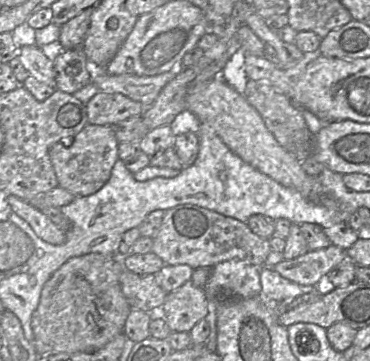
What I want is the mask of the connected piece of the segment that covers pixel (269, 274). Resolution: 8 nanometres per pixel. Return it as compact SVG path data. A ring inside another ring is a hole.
M271 250L265 261L267 268L261 270L260 273L262 296L267 301L276 304L285 300L292 300L315 289L315 286L304 286L294 283L276 272L273 266L283 260L283 252Z

